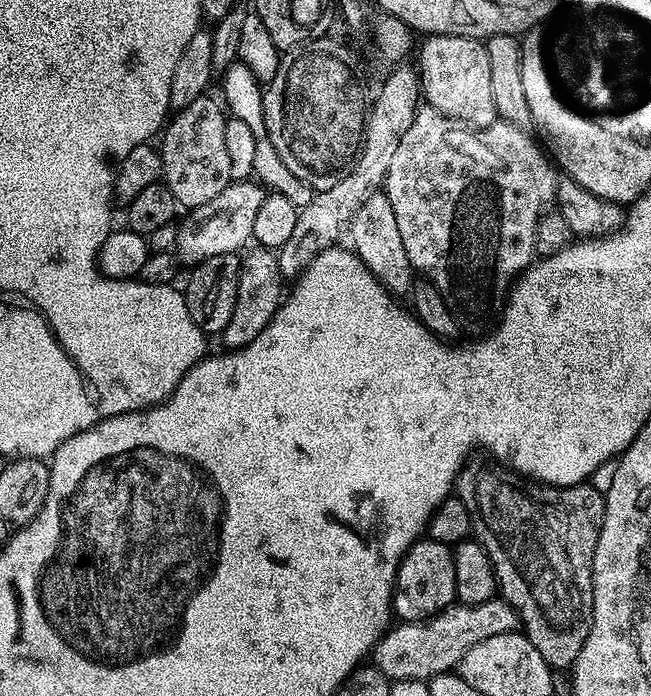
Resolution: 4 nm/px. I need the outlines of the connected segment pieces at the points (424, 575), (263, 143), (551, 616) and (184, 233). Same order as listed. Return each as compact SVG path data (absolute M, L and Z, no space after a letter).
M421 538L413 544L396 573L396 590L392 594L392 611L401 621L423 620L457 603L454 586L452 548L431 538Z
M239 62L232 63L222 72L222 92L224 94L223 103L227 111L237 120L246 122L246 126L254 127L254 170L253 177L269 191L282 194L284 198L288 198L292 205L298 210L305 208L312 201L314 190L308 186L300 178L294 177L290 173L286 164L282 162L278 152L274 148L274 144L270 142L269 134L264 129L264 103L263 89L261 83L251 74L246 65Z
M469 459L468 463L461 468L460 475L456 477L454 492L466 506L466 511L472 523L471 535L480 543L482 550L486 550L486 554L494 566L499 599L506 601L510 606L514 606L519 627L524 635L527 636L528 641L534 646L534 650L538 650L538 654L542 654L542 658L546 658L549 668L553 670L559 670L559 668L564 668L564 670L571 669L572 664L582 650L582 642L586 642L586 634L590 634L590 626L592 625L592 615L594 614L592 567L594 566L594 546L598 546L598 534L602 530L604 493L597 490L597 488L593 488L591 483L588 482L575 484L573 488L538 486L536 481L521 478L511 468L506 468L502 464L489 462L487 459L484 459L485 461L476 459Z
M255 179L233 180L217 194L210 198L206 206L198 206L187 213L184 225L180 224L174 252L188 266L201 264L206 258L214 258L214 254L239 253L244 243L252 240L254 221L262 207L266 192Z

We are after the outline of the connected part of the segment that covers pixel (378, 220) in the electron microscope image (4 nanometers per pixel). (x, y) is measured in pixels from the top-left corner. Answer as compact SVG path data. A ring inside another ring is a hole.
M383 191L373 192L362 206L358 206L358 214L354 214L346 232L347 235L352 235L350 241L352 251L368 267L370 274L374 274L376 281L393 296L407 297L414 283L414 269L410 258L406 258L406 246L402 246L402 234L398 234L398 222L394 219L394 210L390 210L390 202Z

